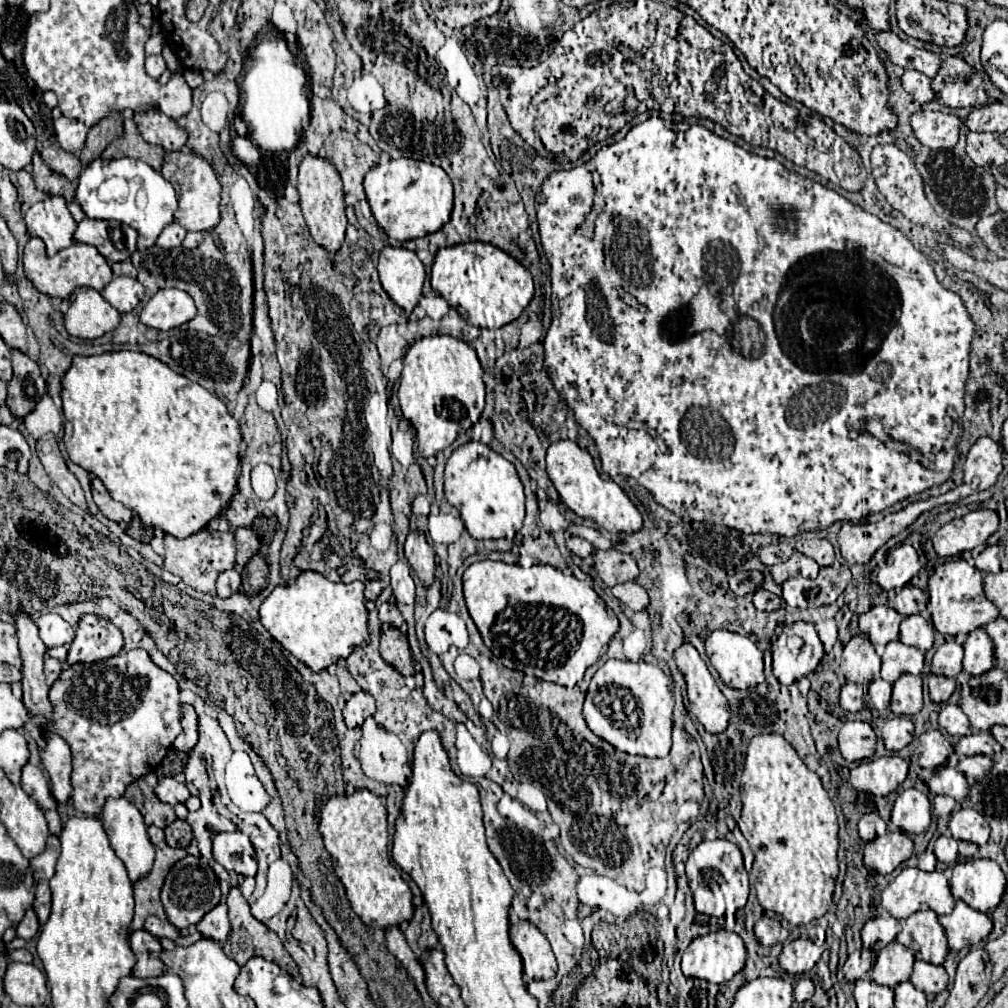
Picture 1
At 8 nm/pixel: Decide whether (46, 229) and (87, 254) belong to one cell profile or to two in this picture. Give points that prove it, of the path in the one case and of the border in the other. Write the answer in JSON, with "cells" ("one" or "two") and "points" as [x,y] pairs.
{"cells":"two","points":[[30,236],[43,239],[46,245],[46,252],[52,256],[61,251],[61,249],[70,247],[75,241]]}

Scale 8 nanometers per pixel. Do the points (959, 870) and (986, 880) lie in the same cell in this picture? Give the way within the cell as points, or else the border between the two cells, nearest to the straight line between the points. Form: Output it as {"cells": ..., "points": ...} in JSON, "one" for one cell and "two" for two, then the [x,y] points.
{"cells":"one","points":[[973,874]]}

